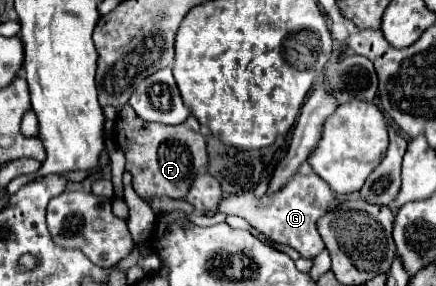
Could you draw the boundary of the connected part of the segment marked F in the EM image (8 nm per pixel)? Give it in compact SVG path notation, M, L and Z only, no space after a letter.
M124 106L116 118L116 142L126 150L126 170L132 174L132 186L140 186L140 198L150 202L154 196L182 200L194 178L208 170L206 140L194 116L178 126L154 124L136 116L132 106Z

